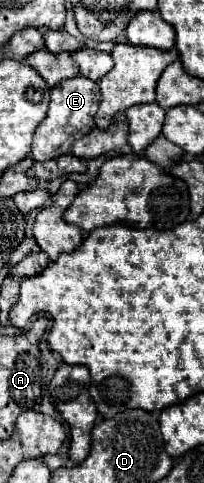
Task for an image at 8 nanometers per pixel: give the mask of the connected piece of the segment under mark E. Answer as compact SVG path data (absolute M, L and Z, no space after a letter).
M77 75L77 77L71 77L71 79L57 83L51 89L47 117L35 129L31 157L35 161L49 161L49 159L57 159L57 157L69 153L73 141L83 137L85 133L89 133L95 127L93 117L97 113L97 107L99 107L99 87L95 81L91 81L83 75Z

